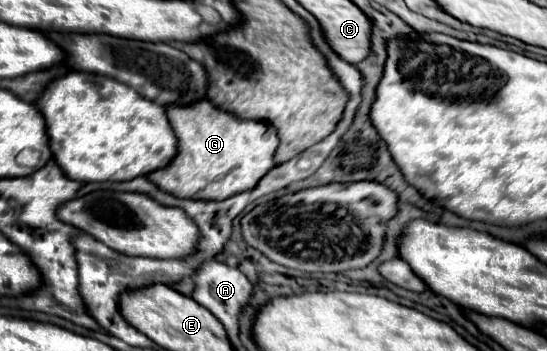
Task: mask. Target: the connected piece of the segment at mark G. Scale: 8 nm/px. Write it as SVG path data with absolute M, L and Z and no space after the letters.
M209 101L189 107L167 107L169 121L179 139L179 151L173 163L161 171L153 171L147 179L159 189L181 199L223 201L237 193L257 187L263 175L275 167L275 151L279 145L277 131L263 121L245 121L225 111L217 111Z

